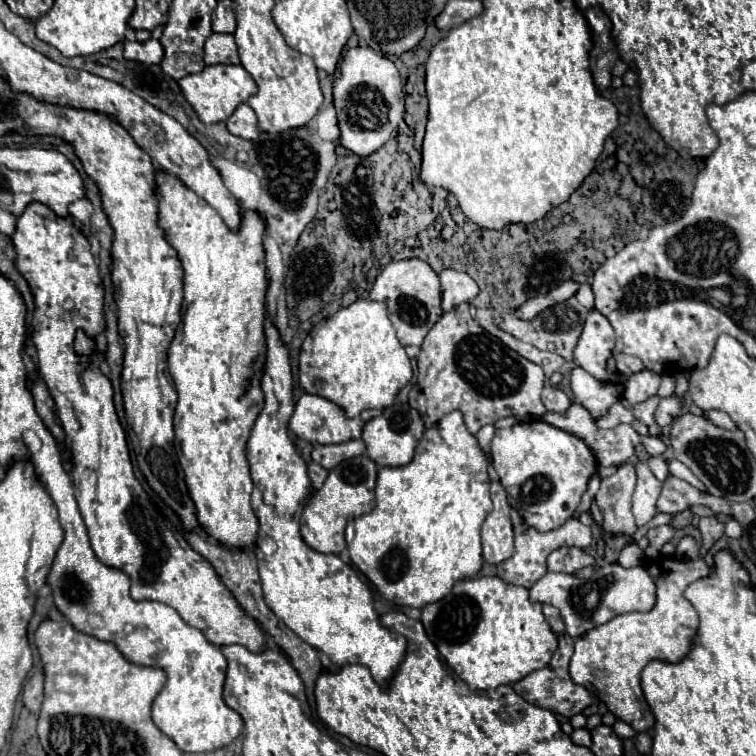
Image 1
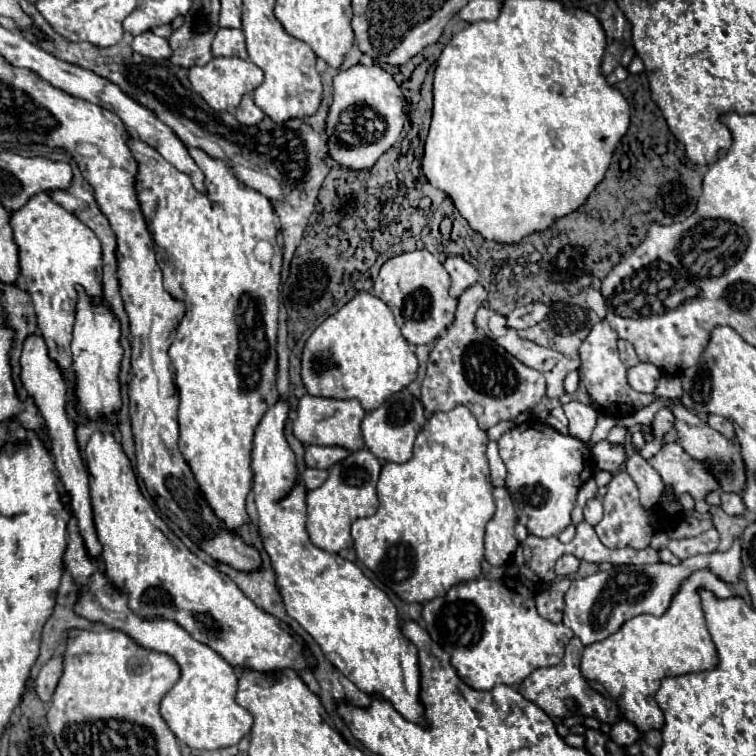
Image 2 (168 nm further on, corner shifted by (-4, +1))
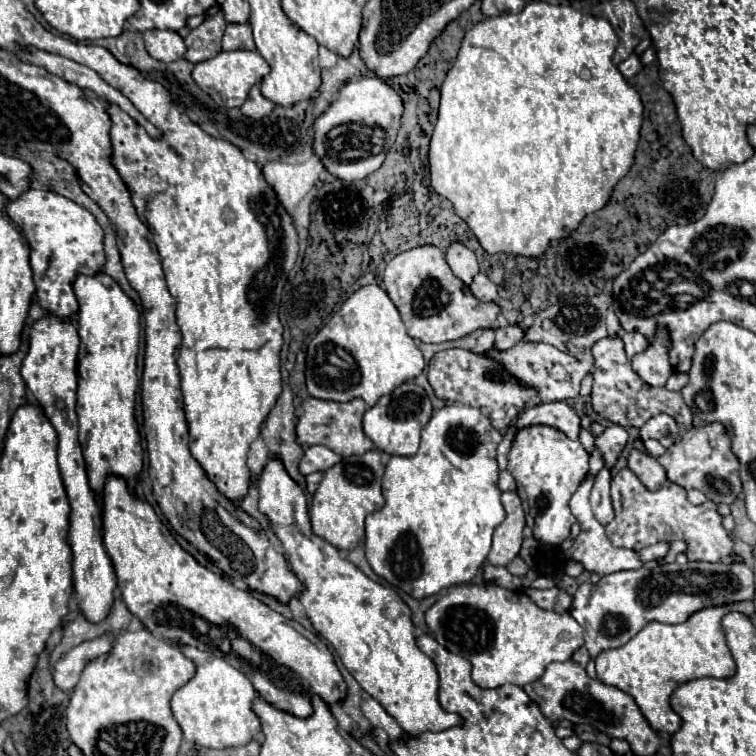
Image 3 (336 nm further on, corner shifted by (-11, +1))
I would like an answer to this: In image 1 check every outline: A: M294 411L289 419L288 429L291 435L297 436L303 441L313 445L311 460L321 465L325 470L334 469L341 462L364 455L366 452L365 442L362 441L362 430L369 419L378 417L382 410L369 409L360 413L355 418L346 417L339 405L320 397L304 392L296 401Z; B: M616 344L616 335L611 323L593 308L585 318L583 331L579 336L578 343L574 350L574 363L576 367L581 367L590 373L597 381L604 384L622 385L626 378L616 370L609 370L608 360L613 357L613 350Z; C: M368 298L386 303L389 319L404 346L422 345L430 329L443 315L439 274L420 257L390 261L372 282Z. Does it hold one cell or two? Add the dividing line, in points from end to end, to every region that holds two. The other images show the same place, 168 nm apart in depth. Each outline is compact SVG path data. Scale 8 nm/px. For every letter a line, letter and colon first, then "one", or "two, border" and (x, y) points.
A: two, border (361, 438), (349, 439), (338, 443), (315, 443), (313, 445)
B: one
C: one

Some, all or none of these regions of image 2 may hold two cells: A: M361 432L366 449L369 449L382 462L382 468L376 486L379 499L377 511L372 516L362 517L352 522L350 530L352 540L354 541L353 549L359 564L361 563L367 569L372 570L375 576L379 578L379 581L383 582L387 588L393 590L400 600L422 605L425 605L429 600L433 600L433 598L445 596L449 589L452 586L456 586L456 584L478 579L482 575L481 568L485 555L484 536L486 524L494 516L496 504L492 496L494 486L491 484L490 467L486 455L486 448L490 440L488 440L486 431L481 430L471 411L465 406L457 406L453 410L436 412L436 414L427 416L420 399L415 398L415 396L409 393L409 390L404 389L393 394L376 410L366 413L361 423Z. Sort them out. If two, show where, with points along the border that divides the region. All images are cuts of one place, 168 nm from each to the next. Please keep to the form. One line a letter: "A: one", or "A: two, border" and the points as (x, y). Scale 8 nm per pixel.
A: two, border (428, 416), (426, 422), (416, 434), (412, 456), (407, 461), (387, 461), (382, 463)

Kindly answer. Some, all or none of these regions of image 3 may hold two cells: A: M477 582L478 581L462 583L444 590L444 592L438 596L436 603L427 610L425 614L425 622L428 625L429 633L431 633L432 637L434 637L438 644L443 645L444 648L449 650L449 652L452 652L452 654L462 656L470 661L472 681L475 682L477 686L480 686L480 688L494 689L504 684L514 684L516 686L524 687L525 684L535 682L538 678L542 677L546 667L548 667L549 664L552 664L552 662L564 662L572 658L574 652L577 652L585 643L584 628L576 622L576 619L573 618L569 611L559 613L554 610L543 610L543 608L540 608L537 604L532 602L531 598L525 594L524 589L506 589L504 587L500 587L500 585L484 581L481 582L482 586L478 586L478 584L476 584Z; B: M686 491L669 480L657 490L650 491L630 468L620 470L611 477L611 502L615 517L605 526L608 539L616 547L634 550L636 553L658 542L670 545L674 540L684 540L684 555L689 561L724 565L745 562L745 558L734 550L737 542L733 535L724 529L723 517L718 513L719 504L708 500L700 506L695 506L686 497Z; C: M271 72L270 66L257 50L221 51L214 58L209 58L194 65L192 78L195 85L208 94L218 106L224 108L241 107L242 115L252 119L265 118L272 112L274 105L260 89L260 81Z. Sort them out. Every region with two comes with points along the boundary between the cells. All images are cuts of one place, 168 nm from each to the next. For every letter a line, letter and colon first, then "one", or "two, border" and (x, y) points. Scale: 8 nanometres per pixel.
A: one
B: one
C: two, border (259, 83), (256, 83), (248, 91), (241, 107)

